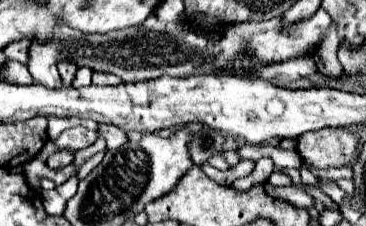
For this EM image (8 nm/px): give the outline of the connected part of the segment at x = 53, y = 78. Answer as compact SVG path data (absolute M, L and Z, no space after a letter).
M58 22L54 26L52 34L54 36L50 40L46 40L46 42L40 42L36 38L30 42L28 64L26 64L30 74L32 74L32 78L38 84L44 84L48 88L56 88L56 86L62 84L56 64L74 56L74 44L70 42L70 38L64 40L60 36L84 36L84 32L74 30L74 28L66 26L64 22Z

